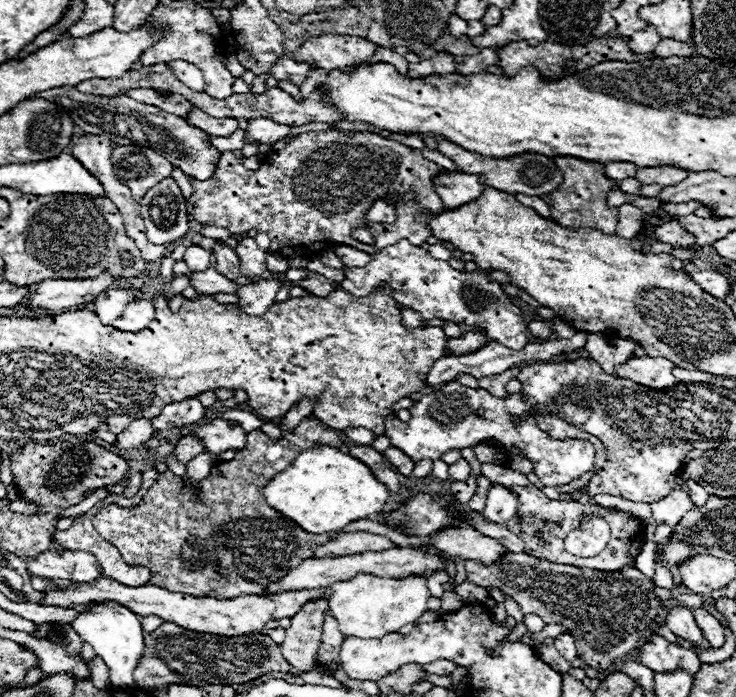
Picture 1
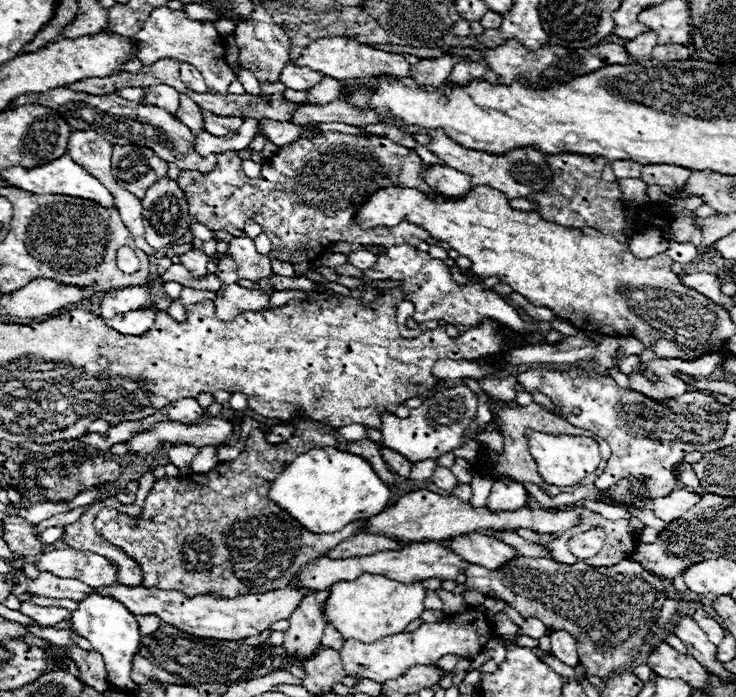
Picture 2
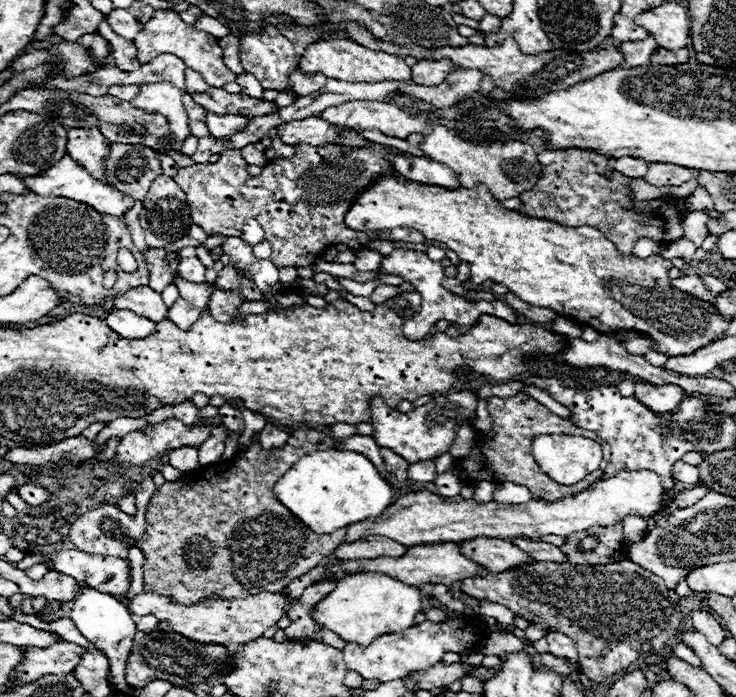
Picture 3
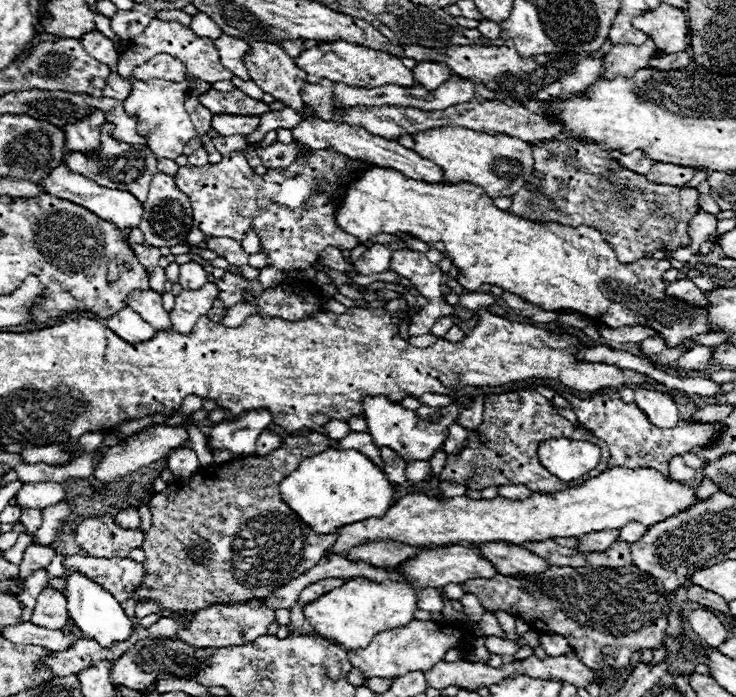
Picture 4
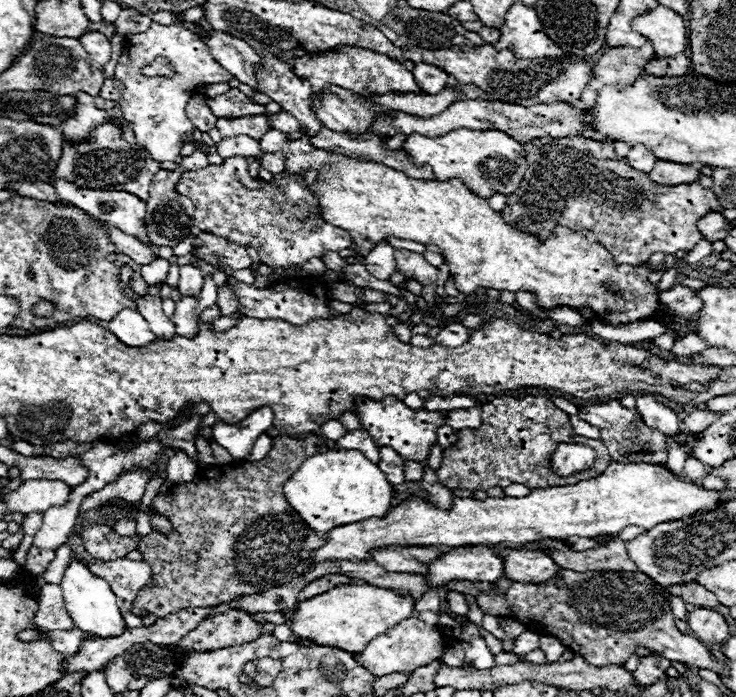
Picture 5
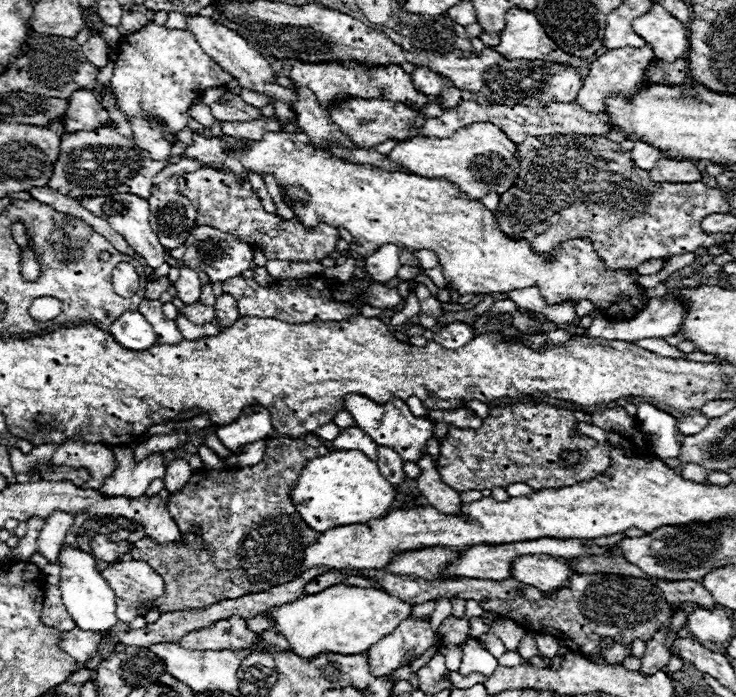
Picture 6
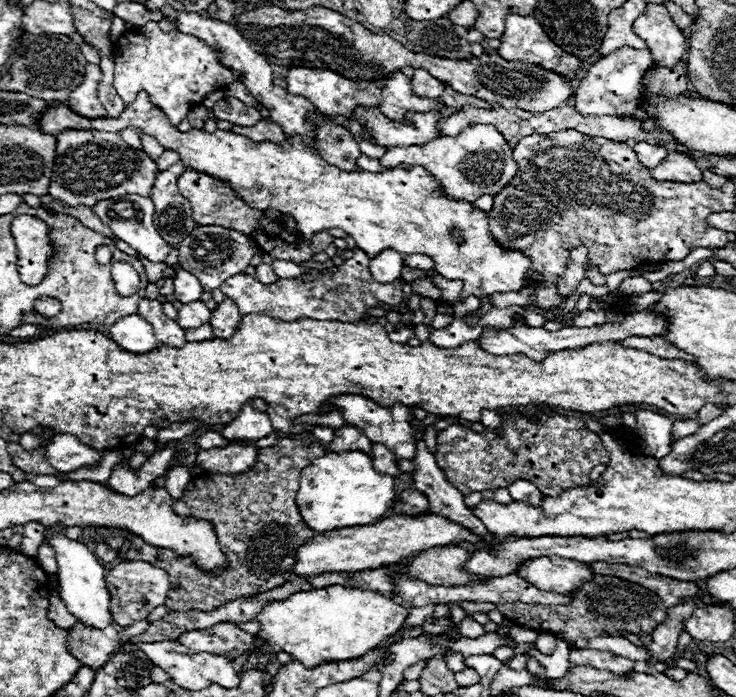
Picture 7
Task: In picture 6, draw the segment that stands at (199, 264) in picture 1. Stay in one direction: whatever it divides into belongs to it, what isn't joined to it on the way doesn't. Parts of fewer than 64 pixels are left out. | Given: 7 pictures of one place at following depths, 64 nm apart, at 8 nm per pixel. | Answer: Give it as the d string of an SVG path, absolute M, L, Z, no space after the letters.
M188 266L180 268L180 278L174 282L174 290L176 296L184 302L184 304L192 304L198 302L200 298L200 288L202 288L202 280L198 276L198 272L194 272Z

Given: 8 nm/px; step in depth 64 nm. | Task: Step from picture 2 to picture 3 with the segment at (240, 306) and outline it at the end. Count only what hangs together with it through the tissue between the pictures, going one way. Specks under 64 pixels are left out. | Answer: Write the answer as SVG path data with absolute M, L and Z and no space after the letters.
M216 288L212 292L212 298L210 298L210 304L208 304L208 310L210 314L214 316L214 320L220 320L220 322L230 322L238 308L246 302L246 298L242 296L242 292L236 292L236 290L222 290L222 288Z

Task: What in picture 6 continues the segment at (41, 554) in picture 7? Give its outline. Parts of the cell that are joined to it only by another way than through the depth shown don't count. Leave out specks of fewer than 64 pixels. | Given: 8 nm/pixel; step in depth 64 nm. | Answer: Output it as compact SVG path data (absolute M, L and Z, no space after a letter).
M52 512L46 518L44 528L40 530L36 540L36 550L44 554L48 562L54 562L58 558L62 542L66 540L66 534L72 528L72 524L74 524L74 516L66 512Z

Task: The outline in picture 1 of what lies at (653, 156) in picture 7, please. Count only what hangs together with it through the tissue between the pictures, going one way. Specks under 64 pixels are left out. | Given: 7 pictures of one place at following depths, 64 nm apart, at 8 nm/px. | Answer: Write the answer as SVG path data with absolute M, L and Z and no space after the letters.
M606 164L604 166L604 174L610 180L624 180L624 178L634 178L634 172L638 170L638 166L634 164Z

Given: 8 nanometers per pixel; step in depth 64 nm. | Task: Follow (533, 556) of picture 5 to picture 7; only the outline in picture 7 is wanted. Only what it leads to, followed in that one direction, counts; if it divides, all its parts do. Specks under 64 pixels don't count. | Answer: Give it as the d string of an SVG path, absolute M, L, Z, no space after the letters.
M548 556L526 560L516 570L516 574L526 578L526 582L534 584L536 588L542 588L546 592L558 592L558 594L572 592L574 588L578 588L578 584L594 576L582 562L548 558Z

